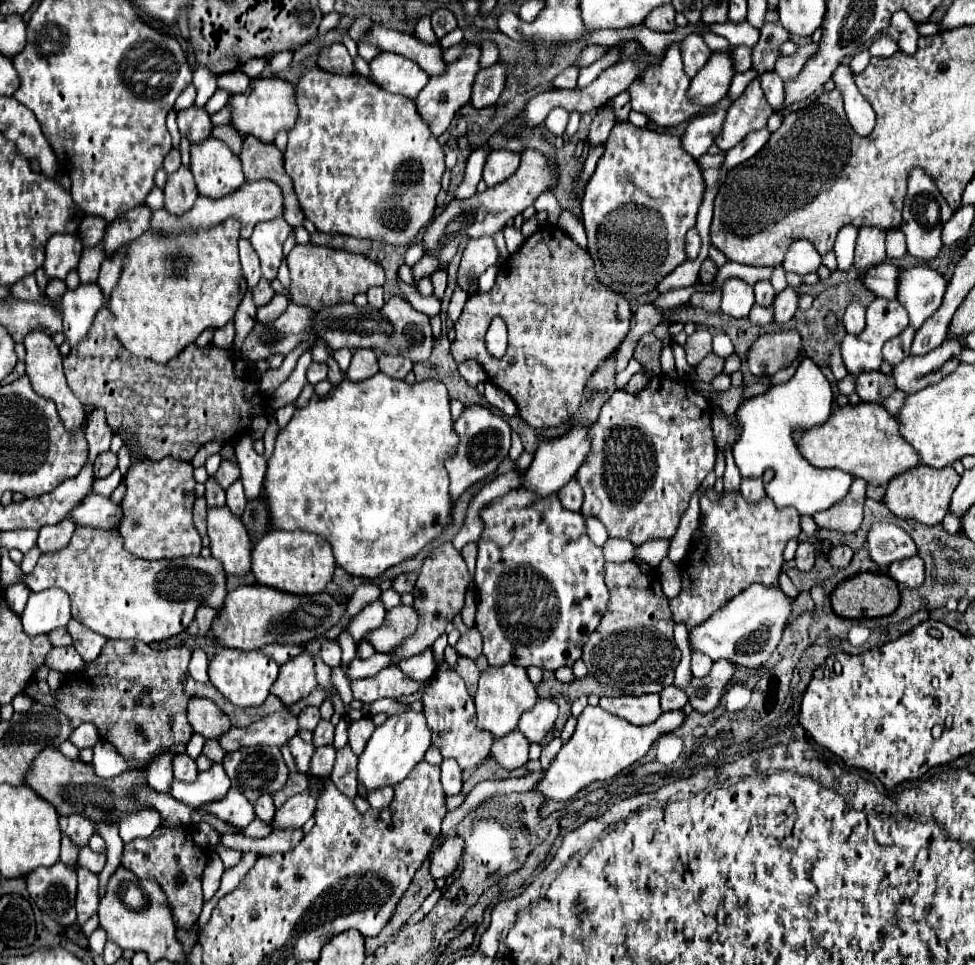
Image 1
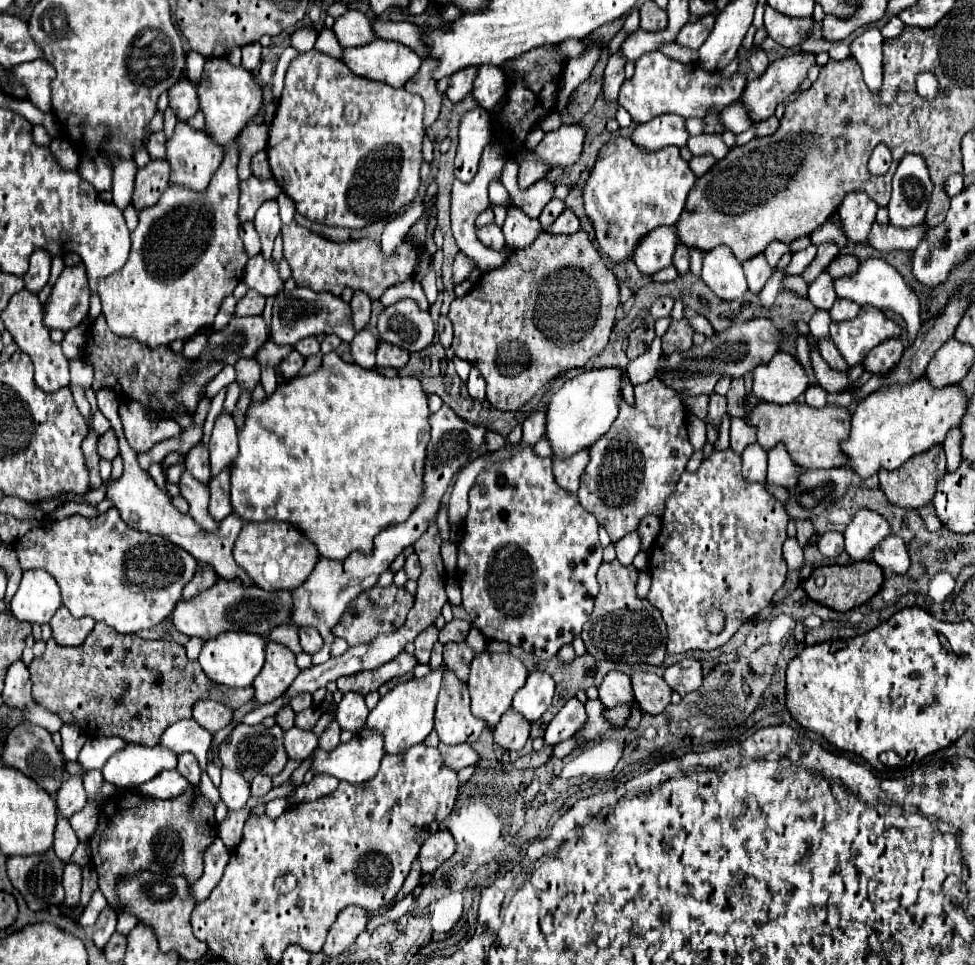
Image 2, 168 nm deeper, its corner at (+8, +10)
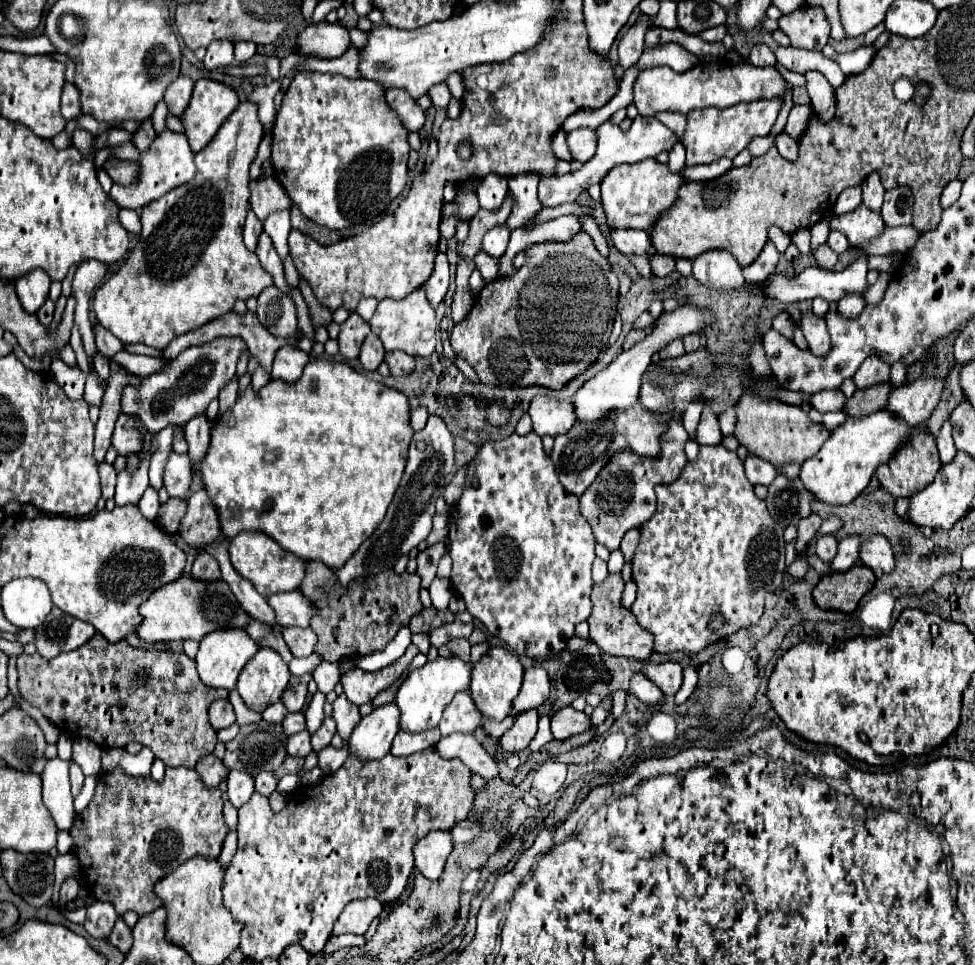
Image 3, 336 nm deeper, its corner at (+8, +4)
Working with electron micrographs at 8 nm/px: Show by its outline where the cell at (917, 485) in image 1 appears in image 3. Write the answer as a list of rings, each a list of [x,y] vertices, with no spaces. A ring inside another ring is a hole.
[[[916,432],[912,434],[910,442],[898,450],[898,454],[884,466],[876,470],[876,476],[886,492],[890,492],[894,498],[910,498],[916,492],[922,492],[928,484],[932,484],[936,472],[942,468],[938,460],[938,450],[934,436],[928,432]]]

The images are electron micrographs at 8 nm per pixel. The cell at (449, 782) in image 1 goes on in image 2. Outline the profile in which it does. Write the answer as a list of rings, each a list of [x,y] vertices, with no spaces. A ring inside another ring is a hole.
[[[438,744],[438,750],[444,758],[444,762],[448,762],[448,766],[452,766],[454,770],[460,770],[464,766],[476,764],[480,760],[478,752],[470,746],[470,744],[456,744],[456,746],[448,746],[448,744]]]

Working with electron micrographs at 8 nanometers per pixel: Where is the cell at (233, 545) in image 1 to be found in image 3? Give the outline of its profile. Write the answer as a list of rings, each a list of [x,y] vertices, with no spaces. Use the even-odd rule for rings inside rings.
[[[172,452],[164,468],[164,488],[168,490],[168,496],[186,500],[190,492],[190,484],[192,484],[190,458],[186,454]]]

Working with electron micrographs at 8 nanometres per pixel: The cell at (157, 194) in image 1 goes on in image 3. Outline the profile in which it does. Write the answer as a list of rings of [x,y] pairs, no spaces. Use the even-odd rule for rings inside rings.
[[[120,208],[118,212],[120,224],[130,232],[130,234],[138,234],[140,232],[140,218],[136,210],[128,210],[128,208]]]

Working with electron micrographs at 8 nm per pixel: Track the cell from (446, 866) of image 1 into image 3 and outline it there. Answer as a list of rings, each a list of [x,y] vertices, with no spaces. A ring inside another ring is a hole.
[[[430,832],[420,844],[414,846],[414,860],[416,860],[416,870],[424,874],[428,880],[438,880],[446,860],[452,852],[452,838],[450,832]]]

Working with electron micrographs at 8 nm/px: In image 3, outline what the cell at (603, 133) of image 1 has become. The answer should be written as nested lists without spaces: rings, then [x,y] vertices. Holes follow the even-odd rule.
[[[638,20],[620,40],[618,46],[618,66],[626,72],[630,66],[634,66],[642,54],[644,48],[644,32],[652,26],[648,20]]]

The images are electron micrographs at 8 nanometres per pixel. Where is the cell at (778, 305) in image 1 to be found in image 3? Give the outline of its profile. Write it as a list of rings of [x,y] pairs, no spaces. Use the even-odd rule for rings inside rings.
[[[830,232],[830,236],[828,236],[828,246],[830,246],[834,252],[844,252],[850,244],[848,244],[848,240],[846,240],[844,234],[840,234],[840,232]]]

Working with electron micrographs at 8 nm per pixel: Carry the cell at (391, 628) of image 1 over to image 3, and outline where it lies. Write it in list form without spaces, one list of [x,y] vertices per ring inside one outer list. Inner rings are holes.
[[[308,562],[306,578],[300,590],[320,606],[320,614],[312,618],[312,630],[318,636],[316,652],[328,662],[338,662],[344,656],[366,656],[382,650],[400,628],[410,624],[410,618],[422,610],[418,600],[418,574],[380,572],[368,580],[352,582],[348,590],[336,584],[336,576],[322,562]]]

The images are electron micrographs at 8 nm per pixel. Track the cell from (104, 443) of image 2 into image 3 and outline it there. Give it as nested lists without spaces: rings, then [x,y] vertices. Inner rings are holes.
[[[126,414],[118,416],[114,436],[112,436],[112,446],[118,452],[118,456],[126,456],[128,452],[140,452],[142,438],[136,430],[132,416],[126,416]]]

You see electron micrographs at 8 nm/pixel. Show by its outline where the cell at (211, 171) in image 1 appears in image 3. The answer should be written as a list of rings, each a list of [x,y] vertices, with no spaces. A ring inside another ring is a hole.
[[[164,130],[162,134],[156,136],[156,140],[152,142],[150,150],[140,154],[140,178],[138,184],[134,186],[112,186],[110,196],[112,200],[122,206],[122,208],[142,208],[144,204],[158,200],[160,196],[164,196],[166,192],[190,182],[196,174],[196,166],[194,166],[194,152],[188,146],[188,140],[184,134],[172,132],[172,130]]]

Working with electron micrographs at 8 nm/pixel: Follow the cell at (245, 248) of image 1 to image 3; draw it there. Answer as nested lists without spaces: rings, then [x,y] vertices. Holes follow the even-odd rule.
[[[250,210],[248,212],[248,218],[246,218],[246,224],[244,224],[244,244],[250,252],[256,250],[256,244],[258,244],[258,238],[260,238],[260,232],[262,232],[262,222],[256,218],[256,214]]]

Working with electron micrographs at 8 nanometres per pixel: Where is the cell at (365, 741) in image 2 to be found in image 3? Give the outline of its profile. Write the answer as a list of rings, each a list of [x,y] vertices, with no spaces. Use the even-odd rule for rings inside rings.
[[[394,704],[376,708],[372,714],[364,716],[346,744],[350,756],[358,760],[382,760],[382,756],[390,752],[398,732],[398,716],[400,712]]]

